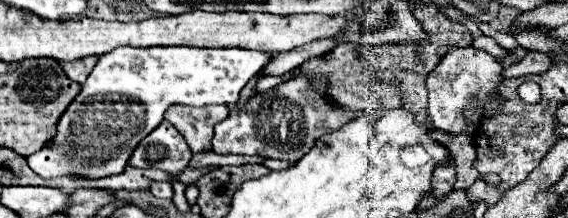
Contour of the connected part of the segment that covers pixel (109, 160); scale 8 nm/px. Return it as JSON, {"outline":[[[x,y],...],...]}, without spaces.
{"outline":[[[119,47],[111,53],[99,57],[97,65],[89,73],[83,83],[79,95],[69,103],[65,113],[59,117],[57,131],[51,139],[51,145],[39,149],[37,153],[25,157],[31,171],[35,171],[43,179],[55,177],[77,177],[77,179],[103,179],[111,175],[119,175],[125,171],[129,157],[135,147],[145,139],[161,121],[163,113],[169,105],[183,103],[201,107],[203,103],[223,103],[235,105],[239,99],[239,91],[247,85],[247,81],[261,71],[261,67],[269,61],[271,53],[245,51],[245,49],[195,49],[195,47],[155,47],[155,49],[131,49]]]}

